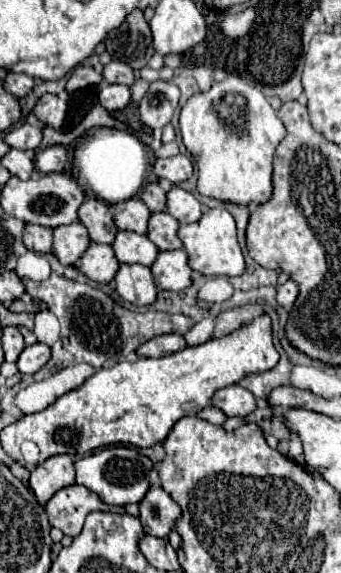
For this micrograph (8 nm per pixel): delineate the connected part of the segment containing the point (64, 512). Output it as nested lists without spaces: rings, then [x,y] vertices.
[[[69,485],[61,491],[57,491],[51,501],[45,505],[47,517],[51,527],[61,529],[65,535],[79,535],[83,521],[93,511],[111,511],[111,513],[125,513],[119,505],[107,505],[101,503],[99,495],[93,495],[87,487],[81,485]]]

